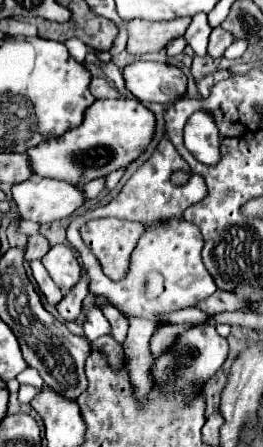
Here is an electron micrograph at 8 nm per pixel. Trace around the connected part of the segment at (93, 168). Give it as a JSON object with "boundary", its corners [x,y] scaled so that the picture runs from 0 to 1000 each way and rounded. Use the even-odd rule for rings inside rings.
{"boundary":[[[392,221],[361,226],[316,262],[316,275],[285,289],[262,289],[232,306],[156,315],[103,338],[110,374],[125,391],[232,400],[270,414],[316,414],[346,400],[414,391],[422,383],[483,374],[513,360],[551,329],[567,324],[589,293],[582,253],[544,239],[521,221]]]}

